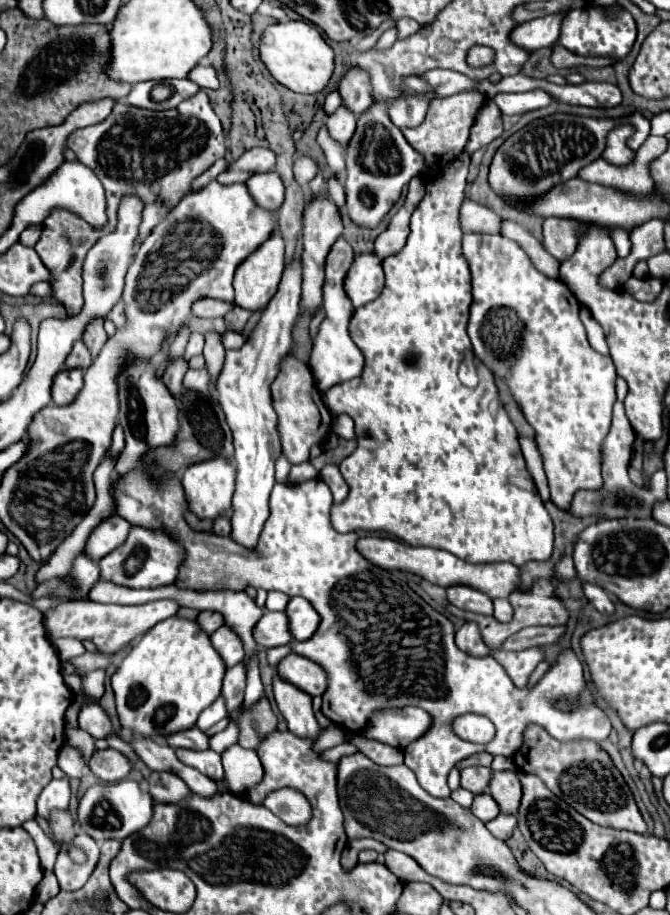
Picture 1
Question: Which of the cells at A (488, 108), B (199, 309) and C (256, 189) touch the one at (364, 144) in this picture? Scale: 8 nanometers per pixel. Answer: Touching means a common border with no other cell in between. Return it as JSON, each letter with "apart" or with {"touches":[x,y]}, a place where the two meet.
{"A":"apart","B":"apart","C":"apart"}

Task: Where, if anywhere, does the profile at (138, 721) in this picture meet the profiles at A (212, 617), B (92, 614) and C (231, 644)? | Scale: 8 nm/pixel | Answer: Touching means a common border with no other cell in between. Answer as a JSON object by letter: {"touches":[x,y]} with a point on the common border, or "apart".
{"A":{"touches":[202,628]},"B":{"touches":[150,628]},"C":{"touches":[218,652]}}

